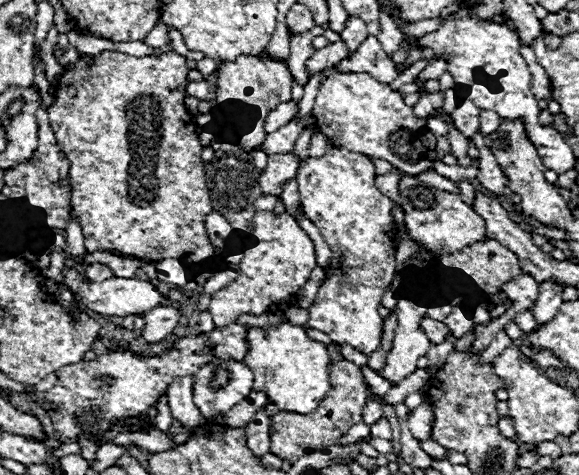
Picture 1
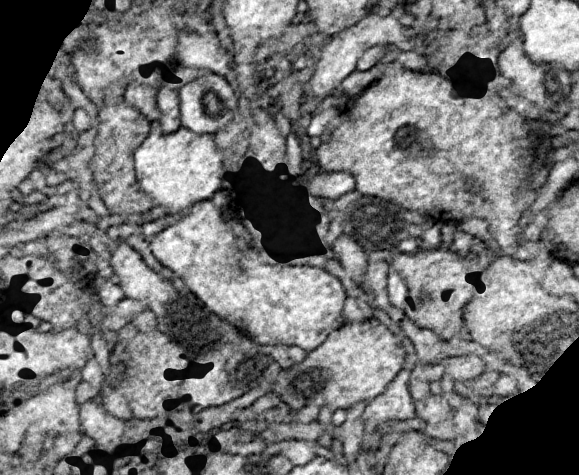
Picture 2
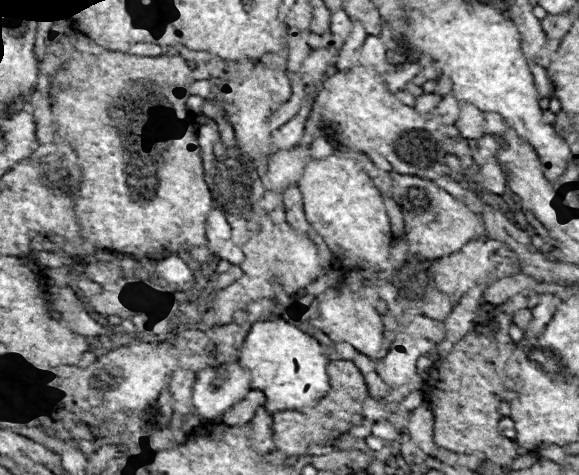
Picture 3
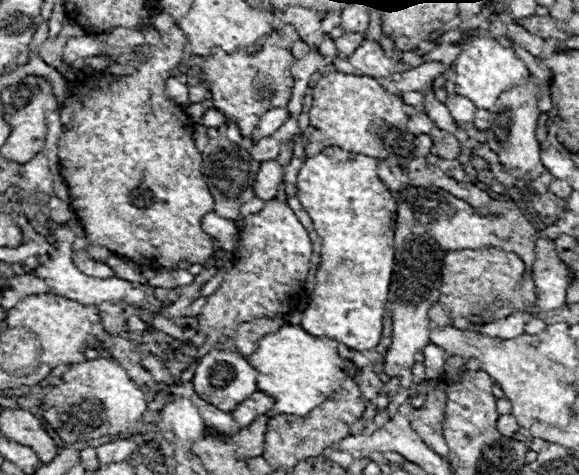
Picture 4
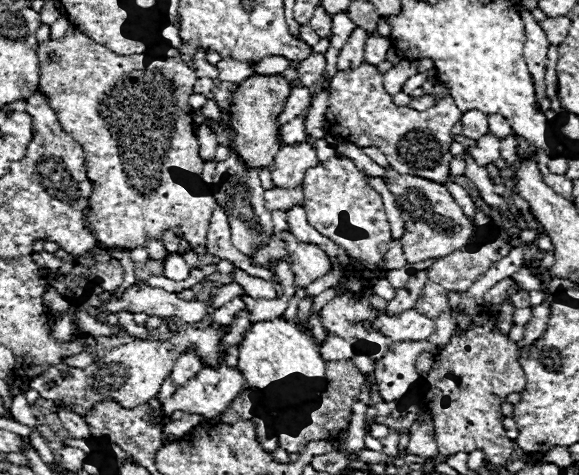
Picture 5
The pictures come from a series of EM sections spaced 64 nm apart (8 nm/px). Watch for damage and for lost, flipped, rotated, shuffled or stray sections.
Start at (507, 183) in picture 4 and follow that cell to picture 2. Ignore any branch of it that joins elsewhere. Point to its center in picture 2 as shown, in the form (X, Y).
(257, 446)

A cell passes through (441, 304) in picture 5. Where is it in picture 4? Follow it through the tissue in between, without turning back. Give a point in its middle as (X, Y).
(439, 320)

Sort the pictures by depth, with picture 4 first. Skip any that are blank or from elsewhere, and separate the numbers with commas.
4, 2, 1, 3, 5

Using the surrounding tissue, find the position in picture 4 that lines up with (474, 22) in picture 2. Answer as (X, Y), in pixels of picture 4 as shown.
(8, 202)

